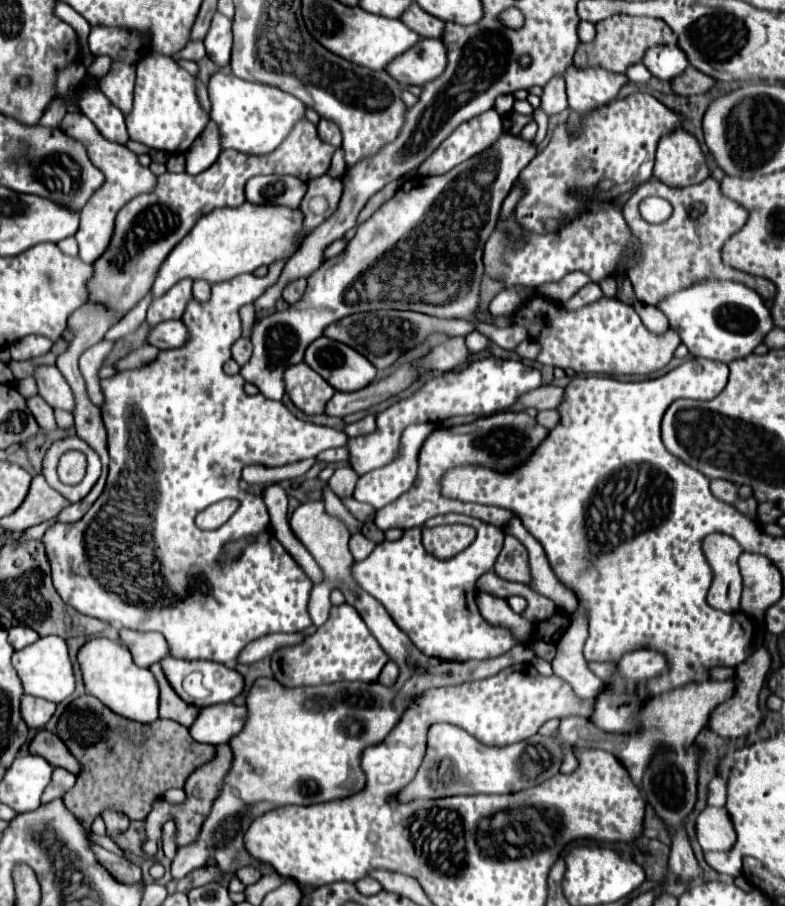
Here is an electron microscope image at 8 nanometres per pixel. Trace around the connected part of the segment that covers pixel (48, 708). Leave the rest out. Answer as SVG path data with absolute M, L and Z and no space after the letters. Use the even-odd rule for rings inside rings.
M21 696L21 718L29 728L43 728L53 716L55 704L35 696Z

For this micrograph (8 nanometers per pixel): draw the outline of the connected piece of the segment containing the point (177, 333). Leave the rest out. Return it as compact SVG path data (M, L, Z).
M167 320L167 322L159 322L157 326L153 326L147 334L147 344L157 346L159 350L167 350L167 348L179 348L183 346L187 340L187 328L183 326L181 320Z

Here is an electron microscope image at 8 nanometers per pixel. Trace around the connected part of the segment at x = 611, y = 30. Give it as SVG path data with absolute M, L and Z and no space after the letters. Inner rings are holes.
M613 16L603 22L597 22L597 36L591 42L579 42L573 64L577 68L589 68L589 66L603 66L607 70L623 74L627 66L641 62L645 50L649 46L657 44L675 44L677 38L673 36L673 30L659 18L633 18L633 16Z

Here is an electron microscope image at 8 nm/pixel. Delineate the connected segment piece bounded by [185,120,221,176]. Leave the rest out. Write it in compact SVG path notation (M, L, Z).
M211 120L207 124L207 128L203 130L201 138L197 138L197 142L185 152L185 160L187 160L185 172L195 176L195 174L207 170L217 160L219 152L221 152L219 130L217 130L217 124Z

